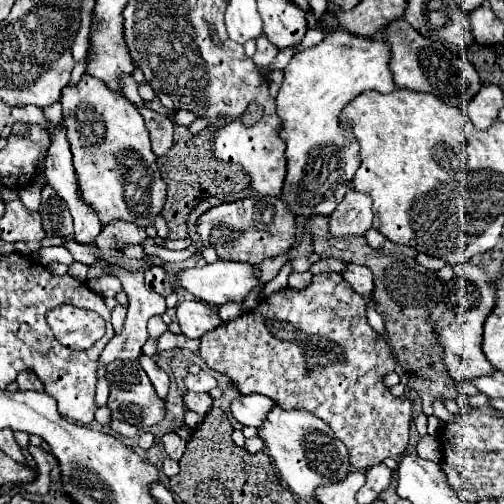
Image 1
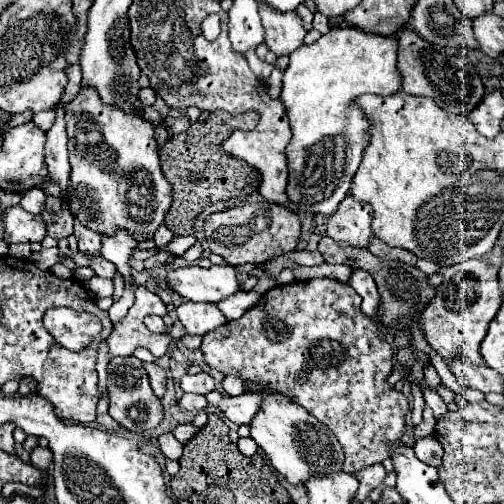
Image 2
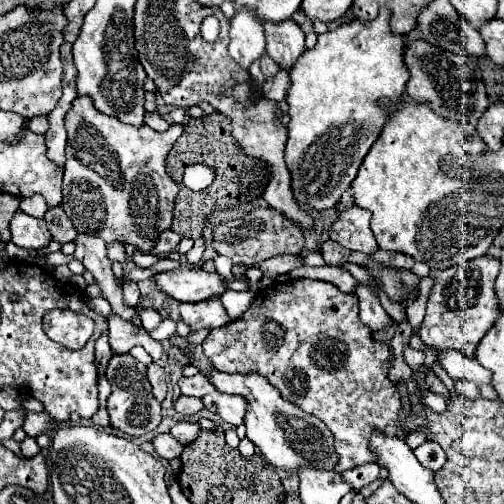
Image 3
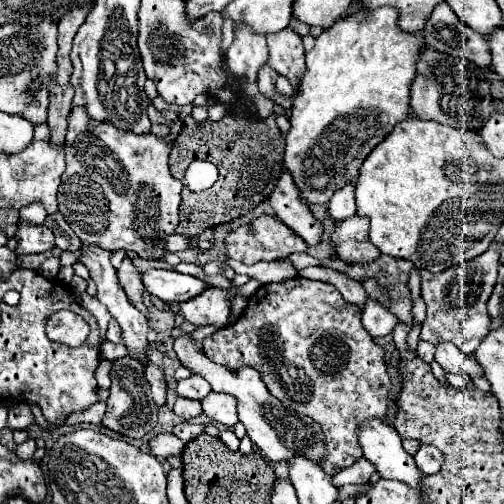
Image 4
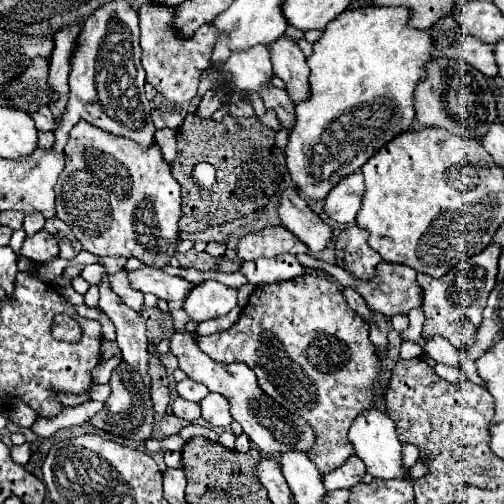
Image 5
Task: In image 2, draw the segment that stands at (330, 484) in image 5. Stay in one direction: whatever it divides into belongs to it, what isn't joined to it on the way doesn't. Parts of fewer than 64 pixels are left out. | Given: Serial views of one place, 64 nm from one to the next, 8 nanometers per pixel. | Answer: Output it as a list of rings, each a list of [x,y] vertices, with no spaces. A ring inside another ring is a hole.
[[[372,464],[372,466],[360,468],[360,470],[354,472],[352,476],[360,482],[358,492],[356,492],[356,498],[358,498],[358,502],[362,502],[362,500],[366,500],[368,494],[370,494],[370,492],[384,480],[386,470],[384,470],[382,464]]]

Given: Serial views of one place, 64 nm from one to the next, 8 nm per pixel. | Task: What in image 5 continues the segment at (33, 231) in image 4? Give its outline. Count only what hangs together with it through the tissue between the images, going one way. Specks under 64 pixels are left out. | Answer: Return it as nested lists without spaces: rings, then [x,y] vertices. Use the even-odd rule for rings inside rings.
[[[46,230],[34,234],[32,238],[26,238],[22,244],[22,256],[34,260],[36,264],[50,262],[50,260],[58,258],[58,254],[60,254],[58,242],[54,236],[48,236]]]

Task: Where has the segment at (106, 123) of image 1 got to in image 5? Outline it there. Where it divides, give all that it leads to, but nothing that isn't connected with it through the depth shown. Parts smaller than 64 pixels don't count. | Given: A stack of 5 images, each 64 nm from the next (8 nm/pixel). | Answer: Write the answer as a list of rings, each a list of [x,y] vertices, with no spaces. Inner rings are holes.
[[[78,122],[72,130],[70,130],[70,138],[68,144],[64,148],[64,160],[66,166],[60,172],[60,178],[56,182],[56,216],[60,220],[64,220],[72,232],[76,234],[76,238],[82,242],[82,248],[94,256],[124,256],[124,258],[138,258],[142,264],[154,266],[154,268],[164,268],[170,264],[170,260],[176,256],[176,244],[178,244],[178,218],[180,218],[180,204],[182,204],[182,196],[180,196],[180,184],[176,182],[176,178],[172,176],[170,166],[164,162],[160,148],[152,146],[148,148],[148,152],[144,152],[144,148],[136,148],[136,144],[132,144],[132,140],[124,140],[120,136],[110,136],[110,132],[104,132],[96,126],[90,126],[88,122]]]

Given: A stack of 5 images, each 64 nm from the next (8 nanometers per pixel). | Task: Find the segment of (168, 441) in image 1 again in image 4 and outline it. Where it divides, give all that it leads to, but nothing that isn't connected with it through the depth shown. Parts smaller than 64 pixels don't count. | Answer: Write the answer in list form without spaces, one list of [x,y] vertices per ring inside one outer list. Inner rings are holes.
[[[160,434],[156,438],[150,438],[148,446],[154,456],[162,456],[162,458],[180,456],[184,450],[184,442],[174,434]]]

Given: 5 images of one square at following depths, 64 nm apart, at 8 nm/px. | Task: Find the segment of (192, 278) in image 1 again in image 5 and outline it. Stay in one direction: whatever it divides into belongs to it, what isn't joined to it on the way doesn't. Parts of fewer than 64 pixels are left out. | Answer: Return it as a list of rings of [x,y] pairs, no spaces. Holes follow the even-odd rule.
[[[148,266],[128,272],[128,282],[134,290],[142,294],[154,294],[156,298],[162,298],[166,302],[184,300],[188,292],[194,288],[192,282],[180,276],[170,276],[164,270],[156,270]]]

